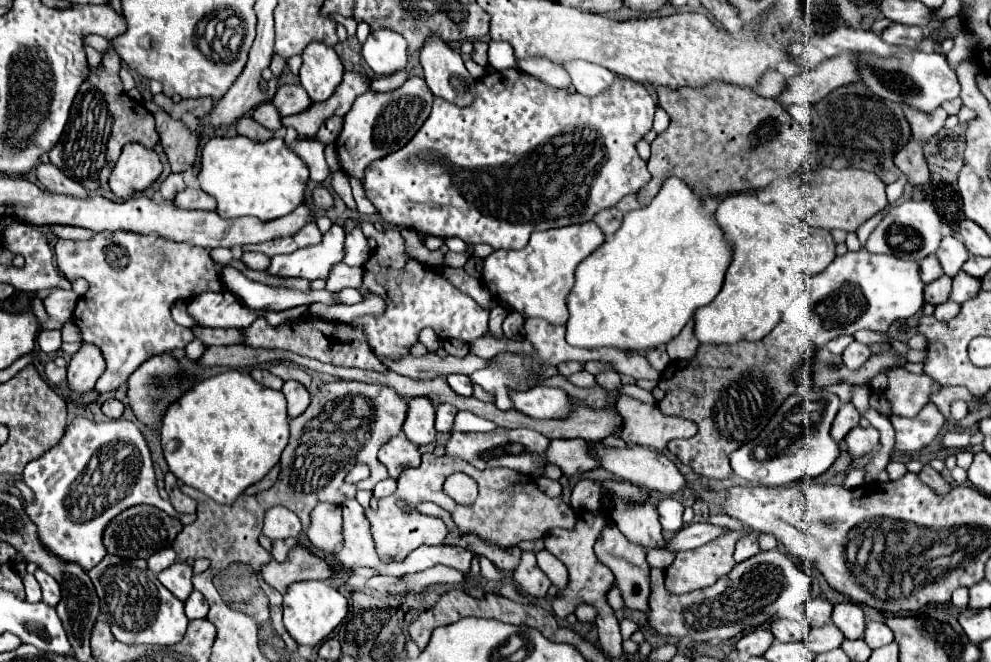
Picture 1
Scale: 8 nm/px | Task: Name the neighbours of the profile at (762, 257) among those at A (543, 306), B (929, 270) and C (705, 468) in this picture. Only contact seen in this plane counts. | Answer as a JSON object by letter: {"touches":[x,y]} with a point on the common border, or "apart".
{"A":"apart","B":"apart","C":{"touches":[737,341]}}

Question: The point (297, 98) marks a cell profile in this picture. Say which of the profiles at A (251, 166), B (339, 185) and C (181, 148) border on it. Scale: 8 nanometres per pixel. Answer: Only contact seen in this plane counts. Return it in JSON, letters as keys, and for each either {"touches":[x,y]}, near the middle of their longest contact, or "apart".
{"A":"apart","B":"apart","C":"apart"}

